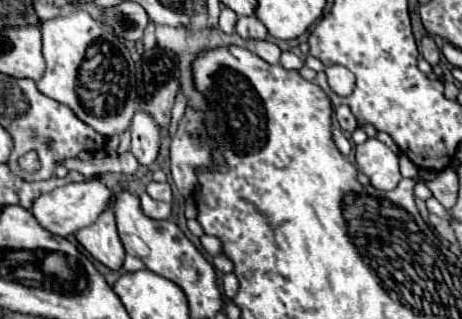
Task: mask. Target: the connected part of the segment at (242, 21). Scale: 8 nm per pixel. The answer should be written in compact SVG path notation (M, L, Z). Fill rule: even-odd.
M240 17L238 23L236 23L236 33L244 39L244 41L250 41L250 39L266 39L268 31L266 27L262 27L262 23L258 23L258 19L254 17Z

